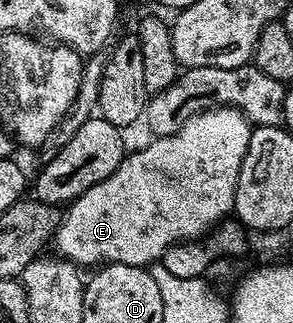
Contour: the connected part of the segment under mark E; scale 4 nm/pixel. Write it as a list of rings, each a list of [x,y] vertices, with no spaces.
[[[209,106],[194,118],[187,119],[182,125],[182,129],[175,131],[173,135],[162,135],[153,138],[151,140],[153,143],[149,147],[144,147],[141,151],[134,152],[133,155],[132,152],[125,154],[123,161],[118,165],[118,169],[114,169],[114,173],[110,173],[110,177],[98,181],[98,185],[86,189],[86,193],[82,193],[77,199],[73,199],[71,203],[67,204],[60,220],[60,228],[54,236],[54,246],[56,245],[57,249],[60,250],[57,252],[63,258],[77,265],[85,265],[84,263],[96,263],[95,265],[125,263],[135,267],[148,267],[160,261],[163,254],[166,253],[166,249],[170,249],[174,244],[183,243],[185,240],[199,240],[205,233],[212,231],[236,206],[238,177],[242,169],[242,161],[246,157],[246,149],[250,145],[253,130],[253,124],[249,123],[248,118],[244,116],[244,112],[239,107]]]

